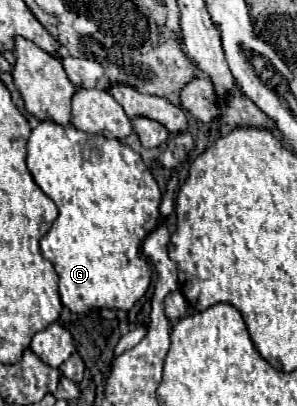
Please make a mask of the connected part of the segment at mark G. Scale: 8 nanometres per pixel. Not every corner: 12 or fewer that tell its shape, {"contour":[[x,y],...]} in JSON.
{"contour":[[41,121],[41,253],[73,313],[129,311],[161,191],[117,139]]}

